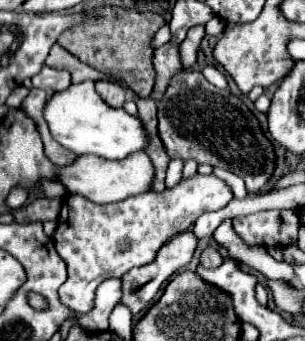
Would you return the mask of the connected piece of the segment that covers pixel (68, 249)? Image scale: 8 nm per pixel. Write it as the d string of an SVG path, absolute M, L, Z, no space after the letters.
M196 175L182 179L178 187L164 193L142 193L106 205L92 203L80 195L66 195L52 237L58 255L68 265L68 279L60 287L60 301L78 313L90 311L94 291L104 279L122 277L132 267L148 265L170 237L188 231L202 213L218 211L230 199L232 191L228 185L214 175Z

